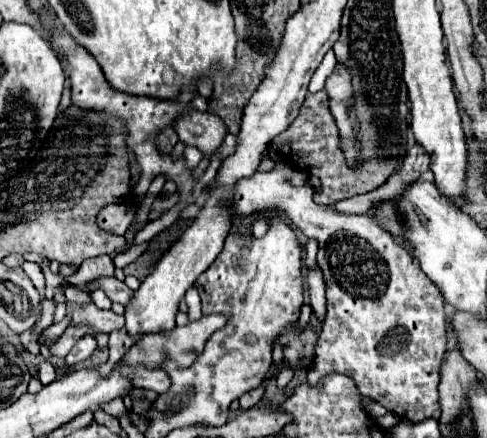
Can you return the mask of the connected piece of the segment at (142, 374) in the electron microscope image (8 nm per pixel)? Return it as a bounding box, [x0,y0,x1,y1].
[133,368,171,394]

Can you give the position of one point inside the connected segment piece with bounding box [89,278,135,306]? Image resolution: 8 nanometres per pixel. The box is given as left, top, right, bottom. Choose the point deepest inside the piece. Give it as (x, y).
(117, 291)

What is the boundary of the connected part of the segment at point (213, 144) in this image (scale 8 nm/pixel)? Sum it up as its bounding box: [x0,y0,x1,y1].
[175,108,227,156]

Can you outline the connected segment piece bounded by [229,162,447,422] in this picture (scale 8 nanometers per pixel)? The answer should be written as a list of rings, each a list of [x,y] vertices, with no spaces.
[[[275,162],[275,168],[269,172],[255,172],[251,178],[241,178],[241,182],[233,186],[233,200],[229,208],[239,218],[247,218],[259,212],[281,212],[307,238],[315,238],[319,242],[317,264],[327,286],[327,316],[319,332],[315,362],[307,372],[307,384],[315,386],[327,374],[345,374],[355,380],[361,396],[377,400],[391,414],[409,422],[423,422],[427,418],[437,420],[441,414],[437,394],[439,366],[447,350],[443,294],[423,274],[419,262],[403,246],[399,246],[389,232],[377,226],[373,218],[367,214],[339,214],[331,208],[315,204],[313,188],[309,184],[291,186],[289,172],[293,170],[287,164]]]

